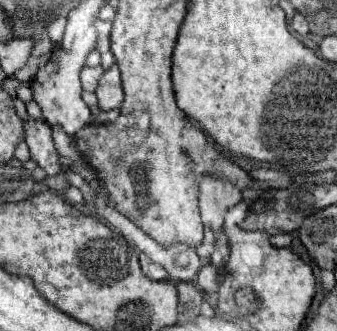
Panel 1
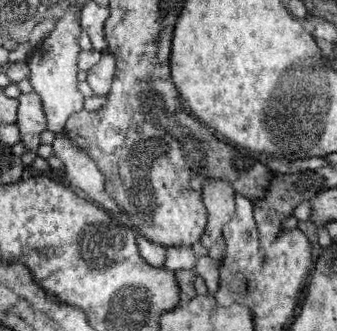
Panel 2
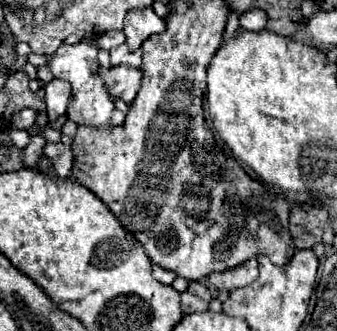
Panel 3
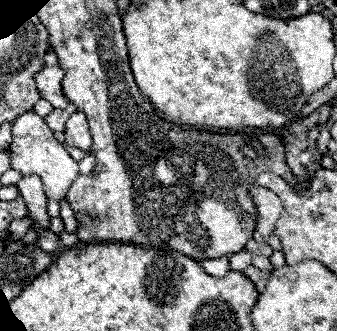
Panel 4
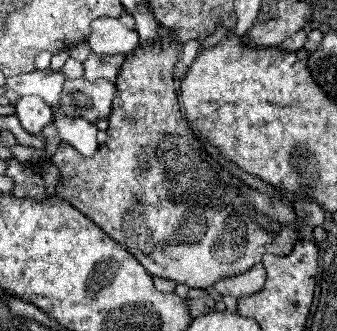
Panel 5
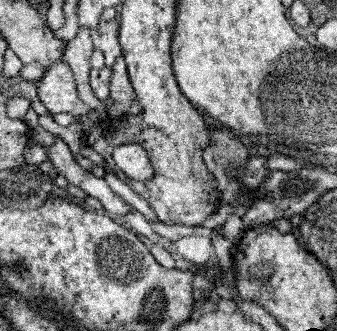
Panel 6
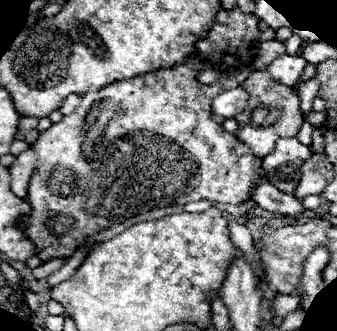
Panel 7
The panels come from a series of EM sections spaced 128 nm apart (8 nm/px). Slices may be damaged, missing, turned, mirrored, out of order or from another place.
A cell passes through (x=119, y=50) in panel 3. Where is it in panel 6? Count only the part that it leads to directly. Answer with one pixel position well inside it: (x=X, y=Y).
(x=100, y=81)

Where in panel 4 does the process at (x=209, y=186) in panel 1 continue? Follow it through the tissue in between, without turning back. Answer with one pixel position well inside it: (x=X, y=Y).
(x=268, y=204)

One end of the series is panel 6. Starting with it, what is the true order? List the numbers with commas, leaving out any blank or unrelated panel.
6, 1, 2, 4, 3, 5, 7

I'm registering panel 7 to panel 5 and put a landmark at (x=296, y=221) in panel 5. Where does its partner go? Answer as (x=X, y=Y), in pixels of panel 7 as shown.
(x=60, y=252)

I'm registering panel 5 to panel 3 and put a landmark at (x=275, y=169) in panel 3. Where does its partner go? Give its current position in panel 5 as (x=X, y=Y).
(x=260, y=161)

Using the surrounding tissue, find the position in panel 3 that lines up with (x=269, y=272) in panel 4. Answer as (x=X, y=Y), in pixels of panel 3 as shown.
(x=201, y=306)

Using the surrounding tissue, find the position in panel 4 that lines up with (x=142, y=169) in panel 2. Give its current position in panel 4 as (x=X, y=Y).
(x=161, y=193)

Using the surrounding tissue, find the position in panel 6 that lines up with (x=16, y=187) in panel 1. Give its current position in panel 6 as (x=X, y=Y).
(x=28, y=189)

